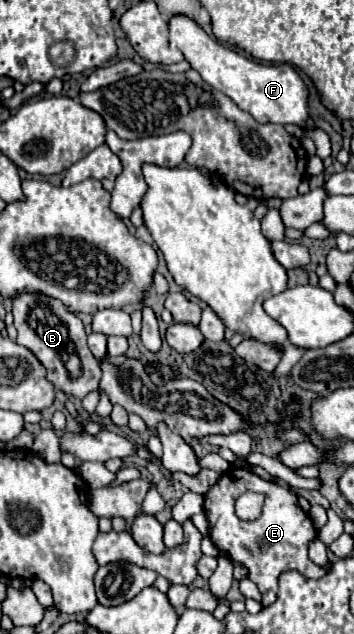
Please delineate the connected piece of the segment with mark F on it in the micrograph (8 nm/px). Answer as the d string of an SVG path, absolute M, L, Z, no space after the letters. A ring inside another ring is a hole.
M170 16L170 46L178 48L184 54L184 60L216 90L222 90L230 96L242 110L252 114L258 122L274 124L298 124L304 128L314 128L314 122L308 118L308 92L290 64L264 64L256 62L238 50L222 44L214 36L208 36L192 18L188 16Z

